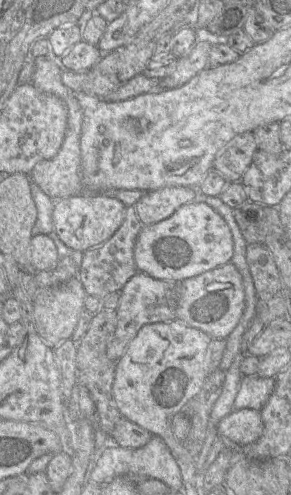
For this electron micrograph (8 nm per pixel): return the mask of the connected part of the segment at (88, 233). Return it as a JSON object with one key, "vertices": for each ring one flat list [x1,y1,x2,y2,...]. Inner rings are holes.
{"vertices":[[78,194,54,202,53,230,64,245,85,252,109,240,124,221,126,208,120,200,107,194]]}

